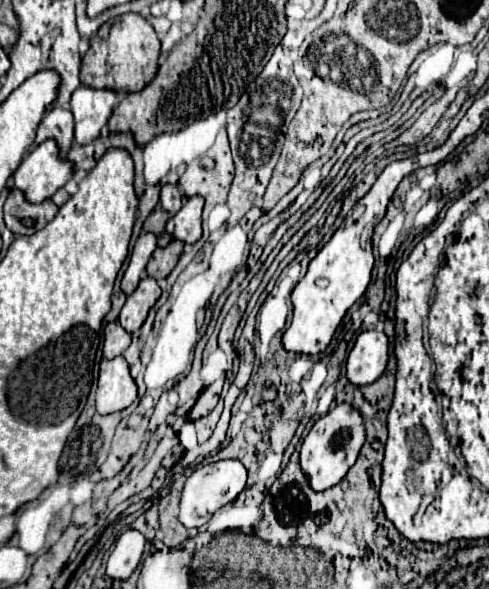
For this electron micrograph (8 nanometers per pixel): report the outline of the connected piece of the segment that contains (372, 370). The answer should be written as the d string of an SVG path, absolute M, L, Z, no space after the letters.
M363 331L347 357L347 379L353 385L377 381L389 361L389 339L383 331Z

